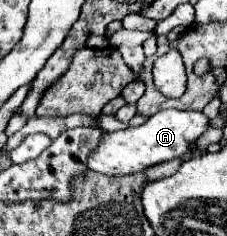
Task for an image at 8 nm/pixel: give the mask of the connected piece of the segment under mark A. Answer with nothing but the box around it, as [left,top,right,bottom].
[87,110,207,176]

